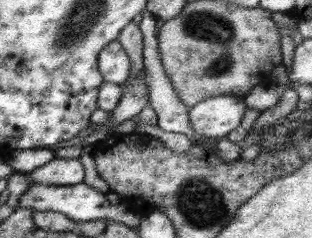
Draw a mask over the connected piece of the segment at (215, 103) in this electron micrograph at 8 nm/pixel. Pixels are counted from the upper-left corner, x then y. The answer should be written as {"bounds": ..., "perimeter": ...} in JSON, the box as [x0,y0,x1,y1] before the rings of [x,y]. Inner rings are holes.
{"bounds":[187,95,246,141],"perimeter":[[[236,95],[216,96],[191,106],[187,110],[188,122],[194,134],[224,141],[226,134],[240,124],[246,109],[243,98]]]}

